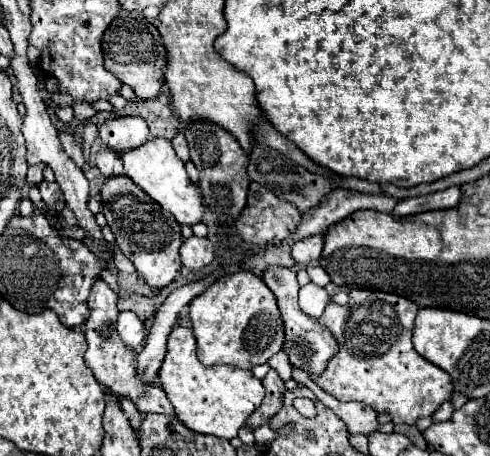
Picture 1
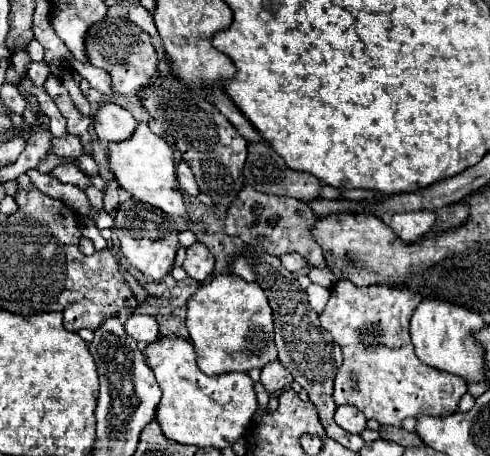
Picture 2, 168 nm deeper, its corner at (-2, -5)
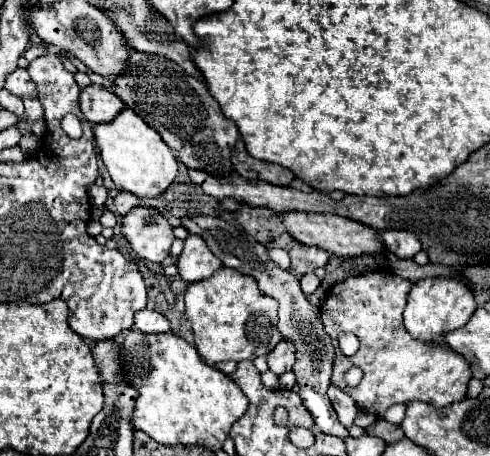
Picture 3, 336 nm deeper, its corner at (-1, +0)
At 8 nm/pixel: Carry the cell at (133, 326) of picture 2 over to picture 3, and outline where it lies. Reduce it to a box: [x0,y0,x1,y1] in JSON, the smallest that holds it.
[134,309,170,333]

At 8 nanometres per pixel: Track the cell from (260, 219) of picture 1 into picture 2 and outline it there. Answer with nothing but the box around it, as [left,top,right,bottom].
[225,184,323,266]

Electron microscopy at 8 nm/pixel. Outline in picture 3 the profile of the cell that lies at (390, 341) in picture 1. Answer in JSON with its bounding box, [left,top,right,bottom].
[320,271,472,417]

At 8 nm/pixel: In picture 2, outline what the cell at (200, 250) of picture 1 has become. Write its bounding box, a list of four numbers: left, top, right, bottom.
[183,242,215,280]

